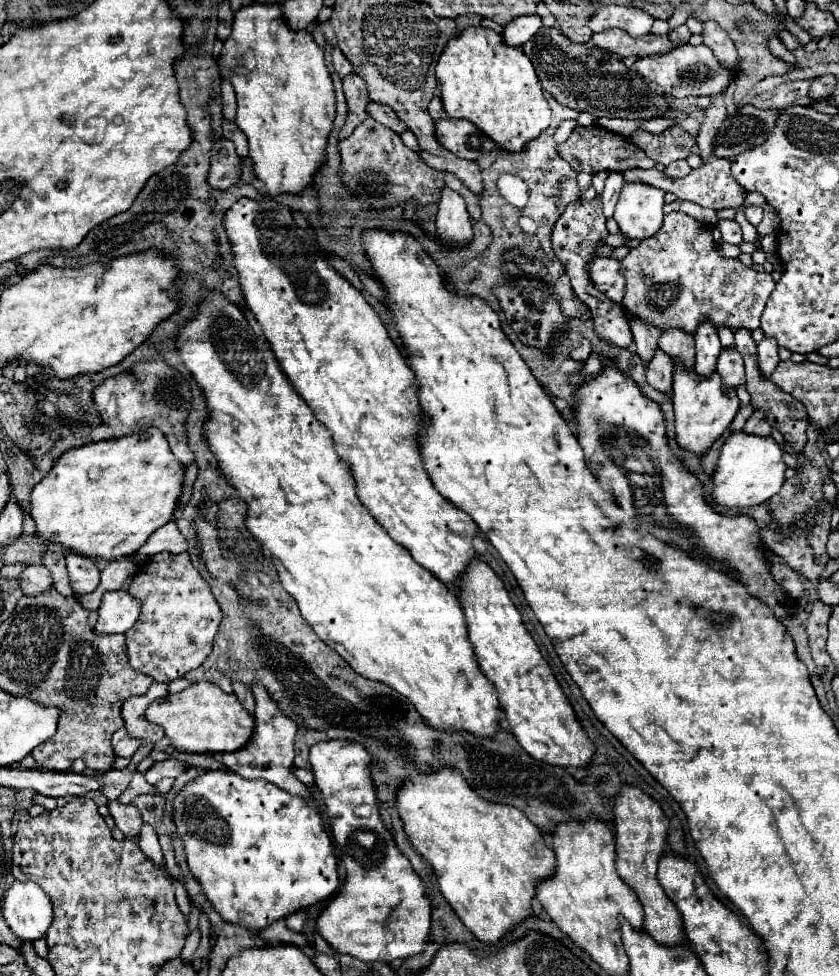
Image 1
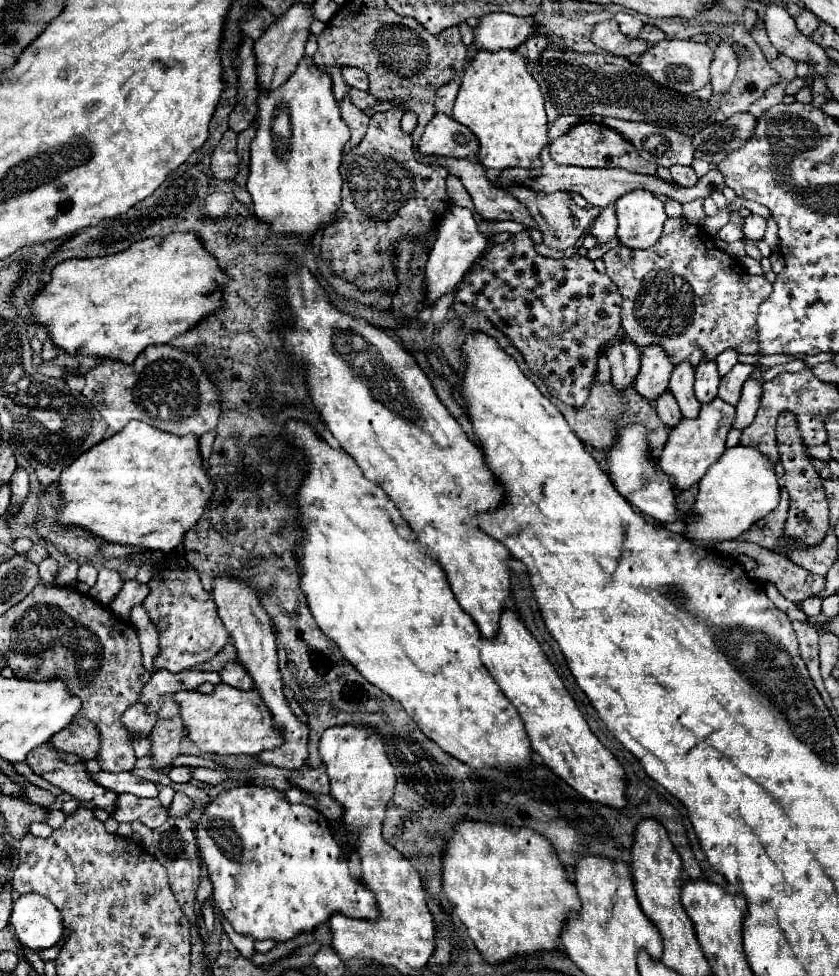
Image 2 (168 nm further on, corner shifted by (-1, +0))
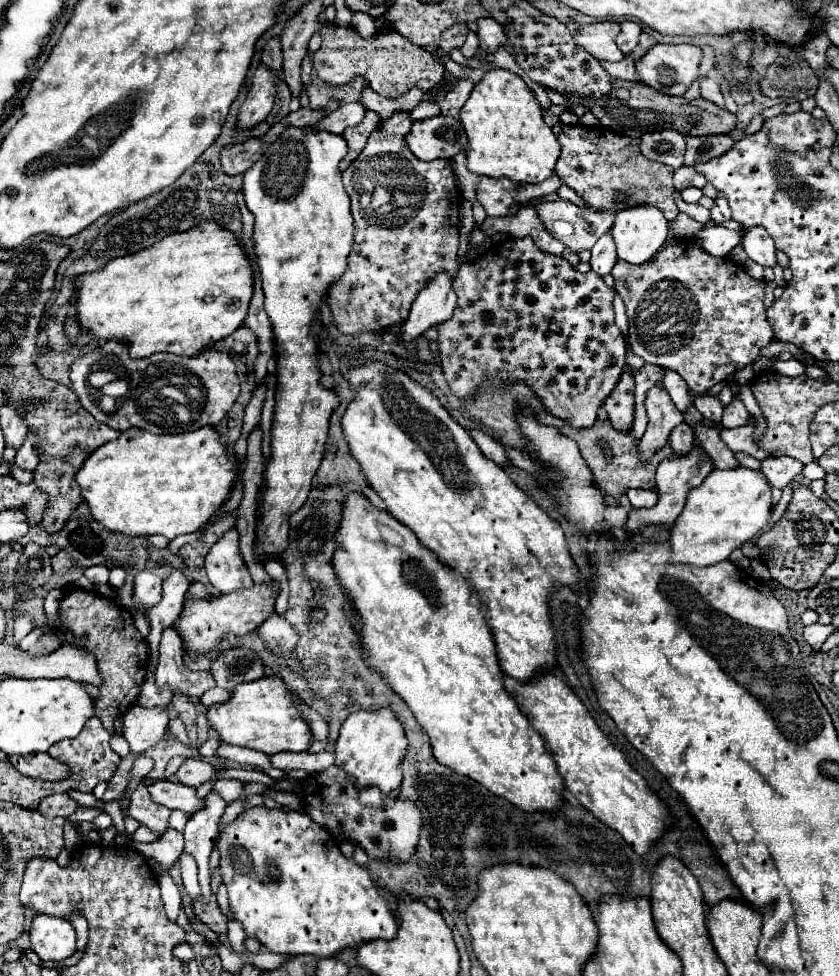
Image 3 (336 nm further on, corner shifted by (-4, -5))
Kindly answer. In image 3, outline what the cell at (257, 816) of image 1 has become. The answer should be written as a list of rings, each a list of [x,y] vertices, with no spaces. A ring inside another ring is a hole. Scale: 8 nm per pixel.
[[[253,806],[249,810],[243,810],[231,824],[225,824],[217,842],[215,842],[219,854],[221,854],[221,878],[223,886],[227,888],[229,894],[229,908],[233,912],[233,918],[243,924],[243,930],[247,936],[257,938],[267,950],[275,954],[313,954],[313,956],[333,956],[335,952],[347,948],[347,946],[357,946],[359,942],[365,940],[377,940],[377,938],[395,938],[397,932],[397,922],[395,916],[383,896],[379,896],[377,888],[373,886],[373,880],[369,872],[359,866],[353,858],[343,856],[343,852],[335,846],[335,840],[331,838],[331,832],[317,824],[305,810],[295,812],[295,810],[281,810],[281,808],[267,808],[267,806]]]

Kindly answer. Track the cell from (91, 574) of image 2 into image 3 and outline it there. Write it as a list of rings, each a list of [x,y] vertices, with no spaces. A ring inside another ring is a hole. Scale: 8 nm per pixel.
[[[91,566],[85,570],[85,576],[89,578],[91,584],[107,584],[109,570],[105,566]]]

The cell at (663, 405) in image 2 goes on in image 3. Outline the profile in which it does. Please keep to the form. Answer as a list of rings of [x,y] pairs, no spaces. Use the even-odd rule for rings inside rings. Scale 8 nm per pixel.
[[[685,422],[679,424],[679,426],[675,426],[671,430],[671,436],[669,436],[669,444],[671,444],[671,448],[673,448],[673,452],[677,456],[687,454],[691,450],[691,446],[693,446],[693,440],[695,440],[693,430]]]

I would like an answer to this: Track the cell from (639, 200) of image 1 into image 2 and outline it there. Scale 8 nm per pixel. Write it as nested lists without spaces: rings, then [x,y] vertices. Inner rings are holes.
[[[630,191],[616,201],[618,239],[630,249],[648,249],[660,239],[664,221],[664,203],[650,191]]]

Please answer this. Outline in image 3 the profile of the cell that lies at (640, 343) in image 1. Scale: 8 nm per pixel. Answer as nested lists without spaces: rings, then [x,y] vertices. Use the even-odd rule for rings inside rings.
[[[655,384],[651,390],[647,390],[645,410],[649,416],[649,426],[639,444],[641,460],[647,460],[647,456],[653,456],[653,452],[663,448],[669,432],[683,422],[683,414],[677,410],[669,392],[661,384]]]

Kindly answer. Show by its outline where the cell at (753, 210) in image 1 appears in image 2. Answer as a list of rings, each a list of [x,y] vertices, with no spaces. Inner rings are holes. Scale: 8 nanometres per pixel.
[[[748,215],[748,217],[744,219],[742,233],[744,233],[744,239],[746,239],[746,241],[758,243],[760,239],[764,239],[764,231],[766,231],[766,219],[764,219],[764,217]]]

